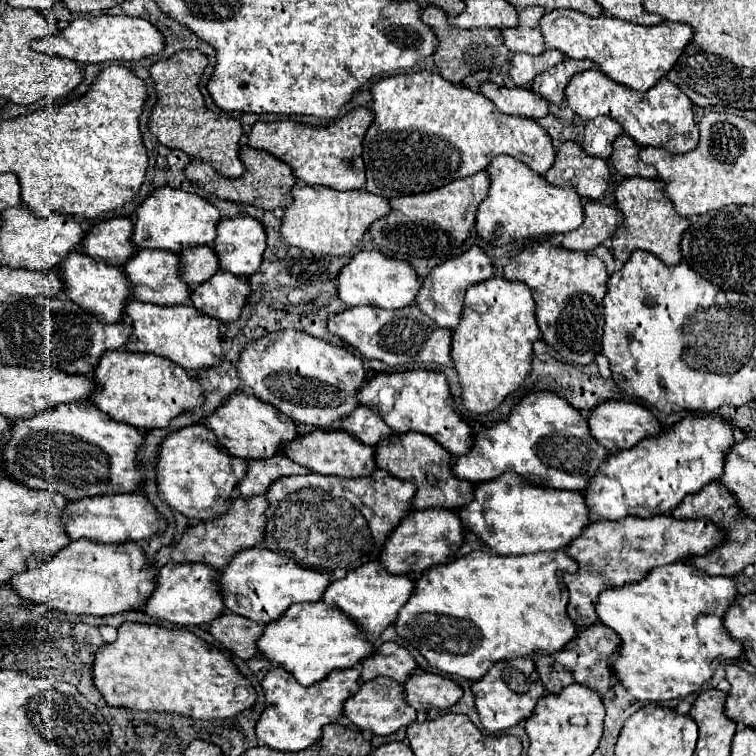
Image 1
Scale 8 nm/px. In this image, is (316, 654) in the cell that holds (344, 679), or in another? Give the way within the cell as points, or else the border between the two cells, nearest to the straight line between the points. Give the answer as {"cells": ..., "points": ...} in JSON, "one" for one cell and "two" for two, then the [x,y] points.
{"cells":"two","points":[[278,666],[292,674],[305,687],[321,682],[324,678],[328,677],[332,670],[358,666]]}

